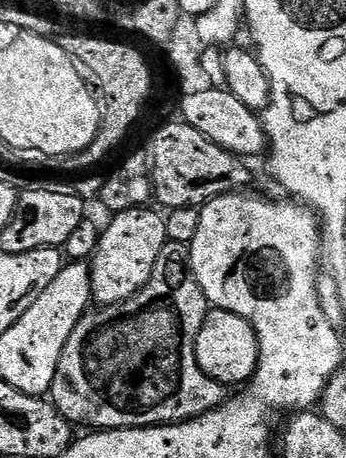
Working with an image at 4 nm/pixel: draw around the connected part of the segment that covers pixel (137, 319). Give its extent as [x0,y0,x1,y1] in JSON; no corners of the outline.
[48,242,228,430]

